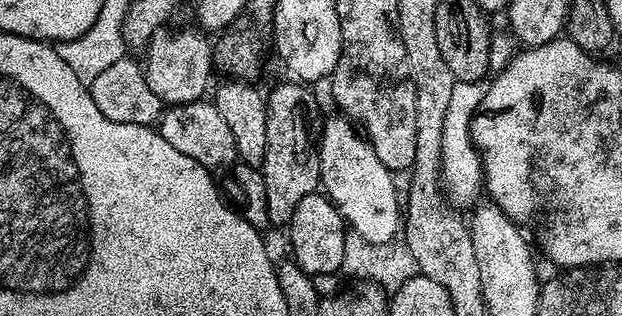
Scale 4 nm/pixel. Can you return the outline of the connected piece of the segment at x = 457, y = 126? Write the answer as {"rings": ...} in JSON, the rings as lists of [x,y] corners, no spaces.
{"rings":[[[457,82],[452,87],[452,99],[449,100],[448,111],[444,115],[440,185],[449,204],[454,207],[470,204],[473,206],[479,200],[479,198],[477,199],[478,192],[481,194],[484,189],[482,159],[477,146],[470,137],[470,122],[479,112],[483,92],[483,86],[479,82]]]}

